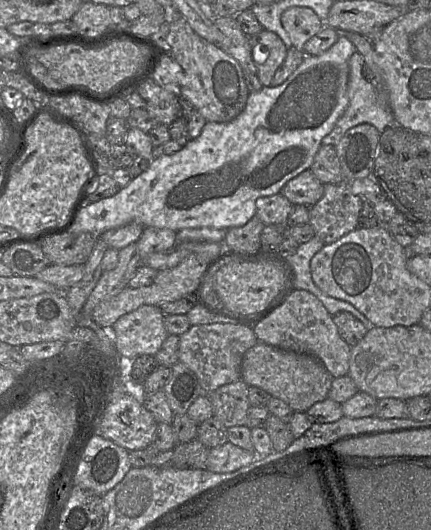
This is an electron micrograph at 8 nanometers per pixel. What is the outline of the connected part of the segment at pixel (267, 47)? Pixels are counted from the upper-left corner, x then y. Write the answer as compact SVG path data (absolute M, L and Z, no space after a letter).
M265 29L248 37L256 75L263 87L270 86L275 72L285 60L288 49L278 35Z

